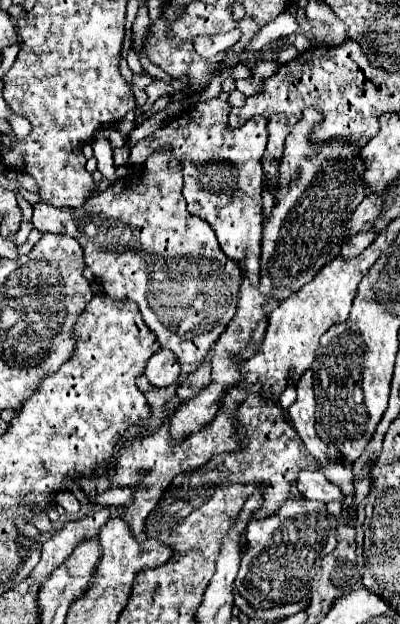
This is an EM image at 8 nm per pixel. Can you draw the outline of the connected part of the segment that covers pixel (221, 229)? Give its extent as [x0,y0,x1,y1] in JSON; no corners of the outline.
[116,104,268,284]

